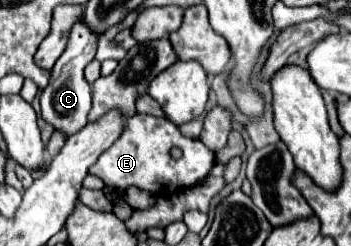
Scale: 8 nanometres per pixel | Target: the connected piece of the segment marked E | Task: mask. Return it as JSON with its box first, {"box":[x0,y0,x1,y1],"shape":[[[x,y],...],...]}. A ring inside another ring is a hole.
{"box":[89,114,215,196],"shape":[[[135,114],[129,118],[123,136],[99,156],[99,160],[89,168],[89,174],[101,178],[105,186],[111,186],[117,192],[125,192],[129,186],[135,186],[153,196],[171,196],[207,178],[213,164],[215,154],[203,146],[201,140],[183,136],[173,122],[147,114]],[[173,148],[181,150],[179,160],[171,156]]]}

